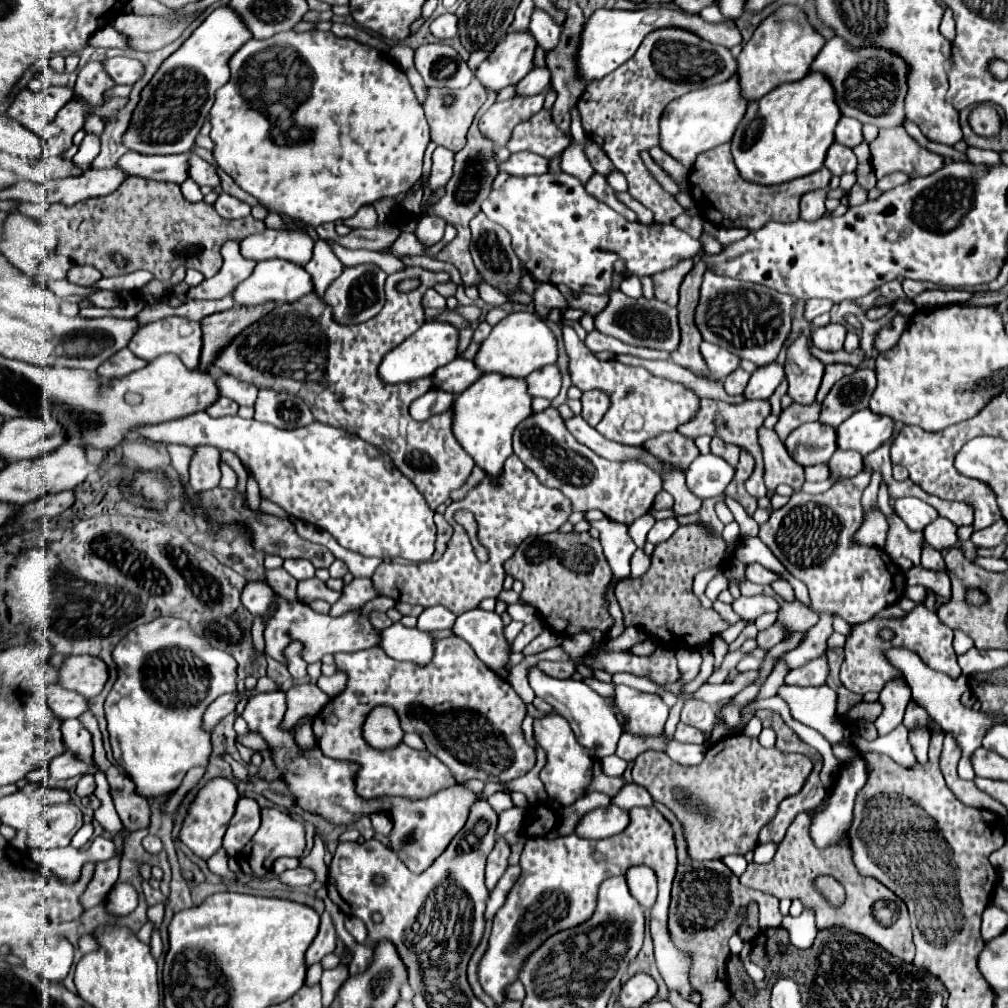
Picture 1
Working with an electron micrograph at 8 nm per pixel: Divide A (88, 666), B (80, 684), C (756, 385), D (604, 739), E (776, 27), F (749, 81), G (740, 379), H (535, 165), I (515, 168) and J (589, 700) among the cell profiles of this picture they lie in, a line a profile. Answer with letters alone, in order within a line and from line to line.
A B
C
D J
E F
G
H I

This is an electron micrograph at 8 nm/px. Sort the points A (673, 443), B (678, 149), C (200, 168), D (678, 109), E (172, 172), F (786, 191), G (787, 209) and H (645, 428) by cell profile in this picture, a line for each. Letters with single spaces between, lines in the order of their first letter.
A
B D
C
E
F G
H

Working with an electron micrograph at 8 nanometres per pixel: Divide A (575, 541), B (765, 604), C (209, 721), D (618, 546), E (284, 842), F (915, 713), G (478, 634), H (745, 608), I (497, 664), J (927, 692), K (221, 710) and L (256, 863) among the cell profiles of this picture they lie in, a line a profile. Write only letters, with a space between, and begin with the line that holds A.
A
B H
C K
D
E L
F
G I
J

